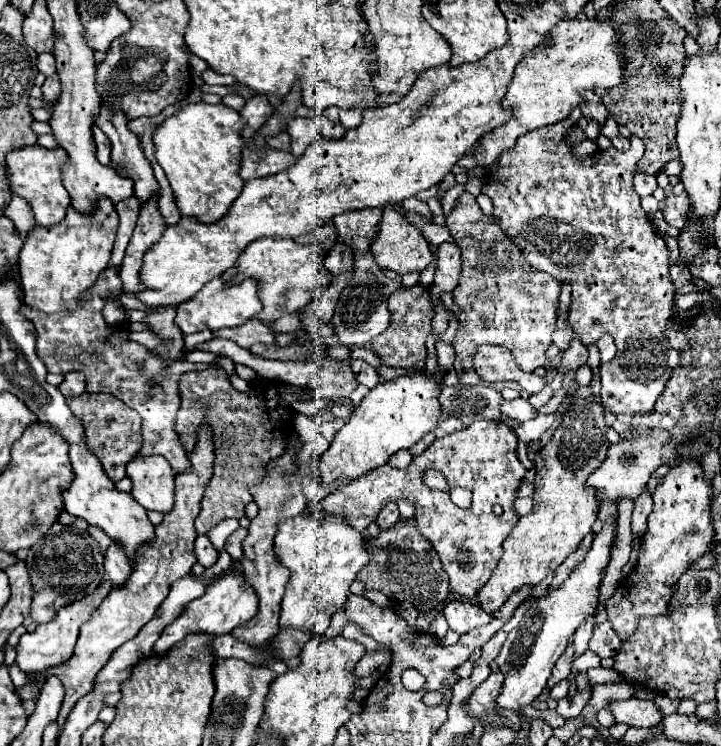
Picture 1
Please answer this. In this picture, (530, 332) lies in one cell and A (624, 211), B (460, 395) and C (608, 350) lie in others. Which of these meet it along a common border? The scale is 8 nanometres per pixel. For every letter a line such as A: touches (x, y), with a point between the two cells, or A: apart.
A: touches (523, 252)
B: touches (480, 384)
C: apart

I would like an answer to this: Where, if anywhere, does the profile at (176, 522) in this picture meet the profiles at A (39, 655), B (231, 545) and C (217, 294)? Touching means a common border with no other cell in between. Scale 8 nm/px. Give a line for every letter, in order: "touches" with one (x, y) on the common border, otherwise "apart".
A: touches (78, 635)
B: apart
C: apart

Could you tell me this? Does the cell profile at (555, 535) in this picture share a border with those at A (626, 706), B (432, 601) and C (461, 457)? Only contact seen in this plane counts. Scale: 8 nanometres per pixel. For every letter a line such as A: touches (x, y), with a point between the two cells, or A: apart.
A: apart
B: apart
C: touches (499, 559)

